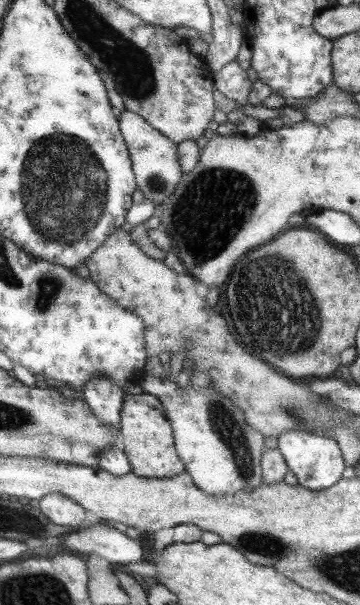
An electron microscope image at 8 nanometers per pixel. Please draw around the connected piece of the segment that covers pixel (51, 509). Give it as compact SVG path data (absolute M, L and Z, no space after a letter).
M50 493L38 500L39 511L55 525L80 527L84 509L60 493Z

